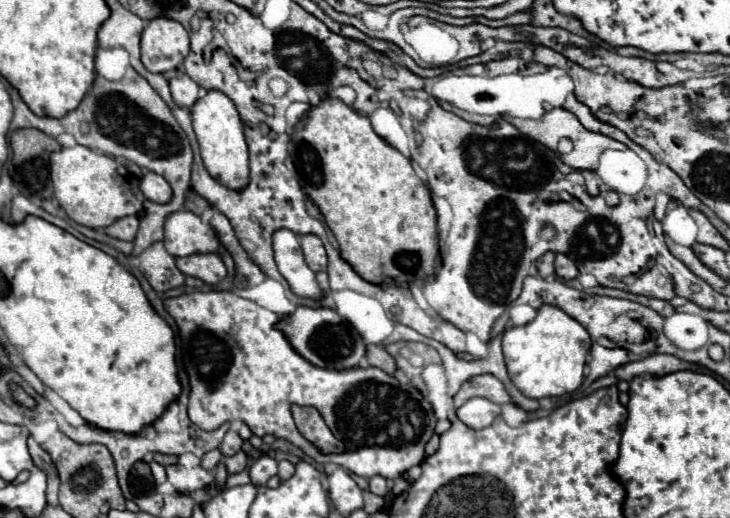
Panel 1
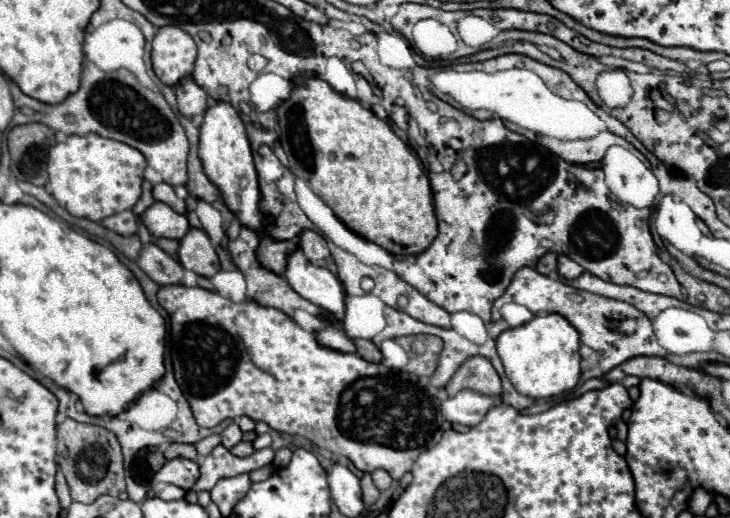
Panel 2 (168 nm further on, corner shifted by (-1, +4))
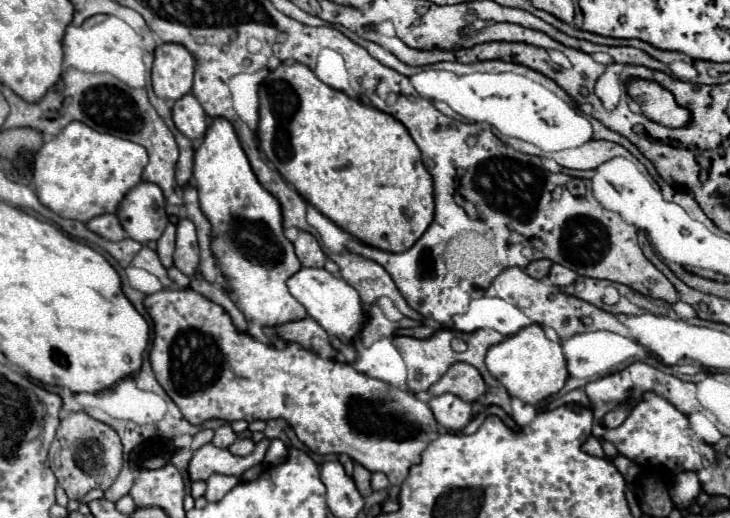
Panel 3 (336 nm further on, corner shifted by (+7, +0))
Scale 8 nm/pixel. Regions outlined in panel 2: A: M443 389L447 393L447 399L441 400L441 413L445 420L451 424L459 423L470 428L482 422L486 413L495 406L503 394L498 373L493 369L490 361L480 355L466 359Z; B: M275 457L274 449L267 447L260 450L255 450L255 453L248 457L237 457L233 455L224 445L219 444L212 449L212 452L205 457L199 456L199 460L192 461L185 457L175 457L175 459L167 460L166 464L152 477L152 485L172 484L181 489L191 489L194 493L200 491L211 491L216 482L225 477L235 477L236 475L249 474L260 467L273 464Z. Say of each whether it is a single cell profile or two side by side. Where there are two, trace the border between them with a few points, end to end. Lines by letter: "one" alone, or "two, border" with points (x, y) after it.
A: two, border (447, 396), (452, 396), (460, 390), (468, 388), (497, 399)
B: two, border (197, 461), (199, 475), (191, 488)

